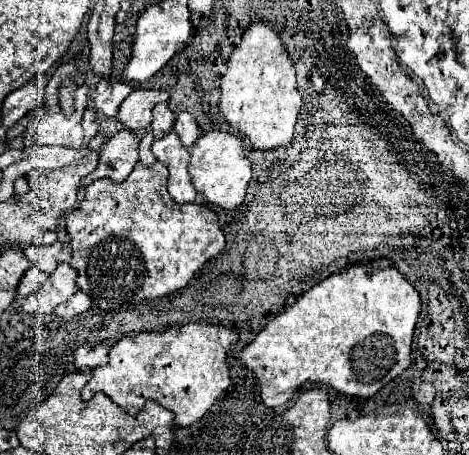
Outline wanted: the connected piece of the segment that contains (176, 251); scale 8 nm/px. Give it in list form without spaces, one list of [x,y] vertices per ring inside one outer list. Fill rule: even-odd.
[[[138,162],[122,184],[114,184],[108,178],[94,180],[84,188],[84,198],[80,204],[66,212],[66,232],[70,234],[72,246],[70,266],[78,270],[78,288],[92,298],[90,310],[118,310],[118,306],[128,306],[134,302],[132,296],[136,302],[168,296],[184,288],[210,258],[224,250],[224,234],[218,226],[218,216],[208,206],[176,204],[166,190],[166,178],[168,170],[160,162],[154,162],[152,166]],[[128,268],[130,272],[134,268],[128,286],[132,286],[136,294],[130,294],[126,286]]]

